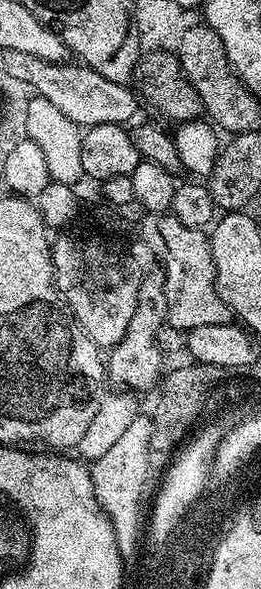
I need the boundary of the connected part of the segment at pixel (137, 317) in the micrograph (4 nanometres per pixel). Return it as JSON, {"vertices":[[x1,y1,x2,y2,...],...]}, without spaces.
{"vertices":[[155,269,155,271,151,271,142,276,139,281,139,288,137,289,137,309,133,309,133,321,129,321,129,329,125,329,125,337,121,337,121,341,116,347,110,348,109,354,106,356,105,359,105,375,108,380,116,388,123,389,123,381,125,379,131,379,133,377,133,383,129,383,128,385,134,385,137,391,140,391,141,388,147,385,147,383,151,382,151,379,155,377,155,371,158,371,158,364,159,364,159,357,158,352,160,350,159,343,158,343,158,334,160,333,163,327,167,326,167,314,169,313,169,301,165,297,165,277,163,276,162,270]]}

